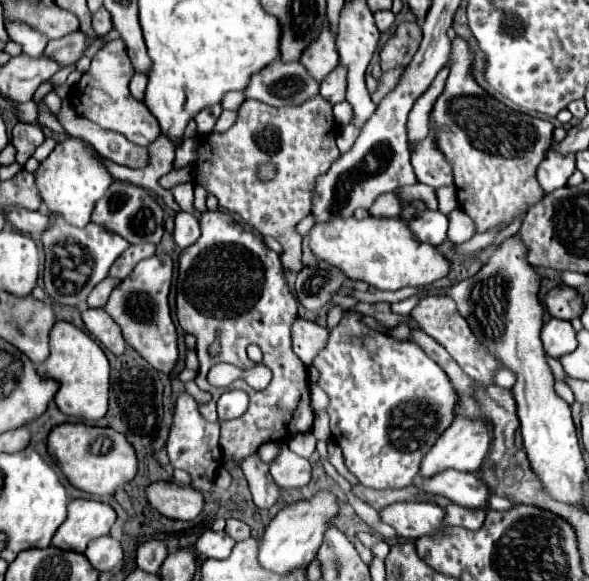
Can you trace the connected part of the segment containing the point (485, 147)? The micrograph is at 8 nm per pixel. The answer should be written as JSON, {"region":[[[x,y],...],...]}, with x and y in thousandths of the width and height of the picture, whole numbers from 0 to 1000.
{"region":[[[774,64],[767,71],[767,102],[771,112],[764,119],[764,133],[757,139],[754,160],[744,167],[730,205],[744,215],[740,246],[747,260],[767,277],[771,284],[771,312],[774,312],[774,332],[778,349],[784,363],[805,380],[808,401],[835,398],[849,387],[866,387],[873,380],[883,380],[896,356],[917,346],[924,339],[924,329],[917,315],[910,312],[910,287],[927,270],[930,253],[937,250],[937,225],[941,215],[927,205],[886,198],[879,191],[869,191],[856,177],[842,174],[835,164],[829,164],[798,129],[798,84],[788,74],[784,64]]]}

